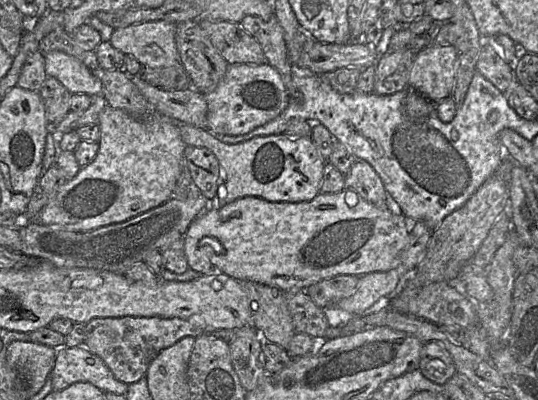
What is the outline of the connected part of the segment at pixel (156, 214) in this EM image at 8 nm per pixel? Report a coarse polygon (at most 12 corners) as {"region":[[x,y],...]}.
{"region":[[189,198],[90,231],[29,222],[20,253],[125,275],[183,238],[209,200]]}

